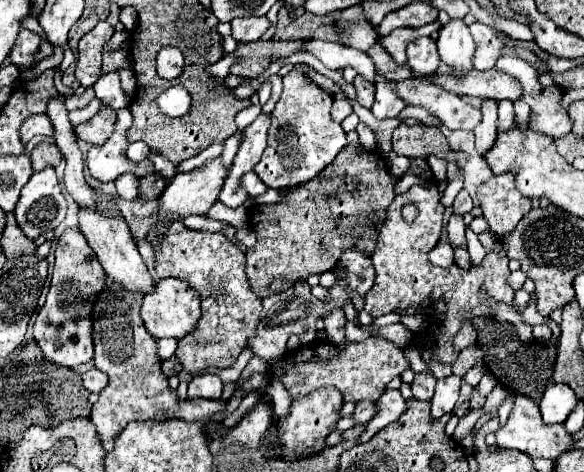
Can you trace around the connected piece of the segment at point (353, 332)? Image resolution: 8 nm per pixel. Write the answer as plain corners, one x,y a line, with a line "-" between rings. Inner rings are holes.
347,322
345,324
345,338
349,340
349,342
361,342
361,340
365,340
369,334
365,334
363,330
359,330
359,326
355,326
353,322

